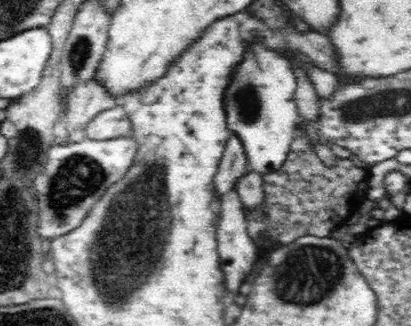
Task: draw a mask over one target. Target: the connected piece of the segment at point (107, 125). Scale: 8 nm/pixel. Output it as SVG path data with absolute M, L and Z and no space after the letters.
M120 105L101 112L86 127L86 138L91 140L109 140L131 134L131 120Z

